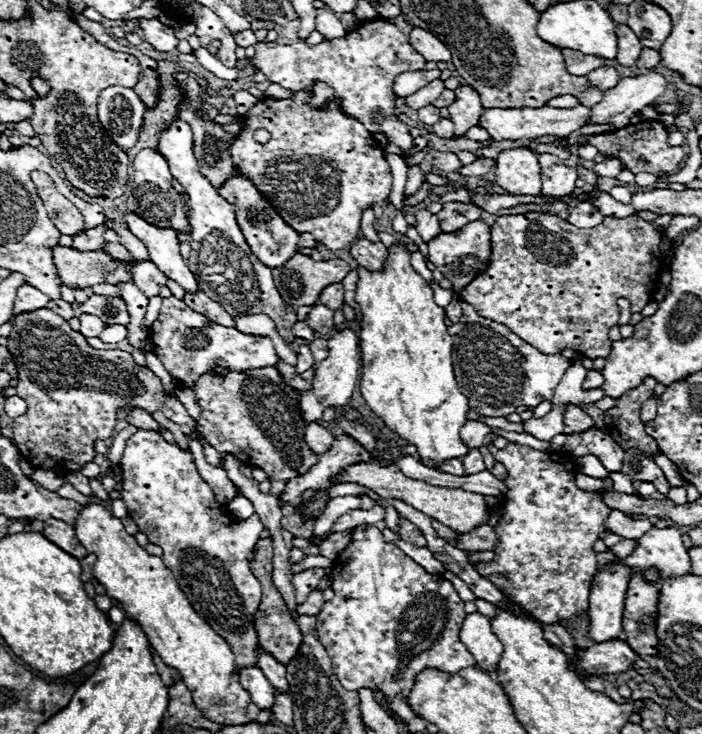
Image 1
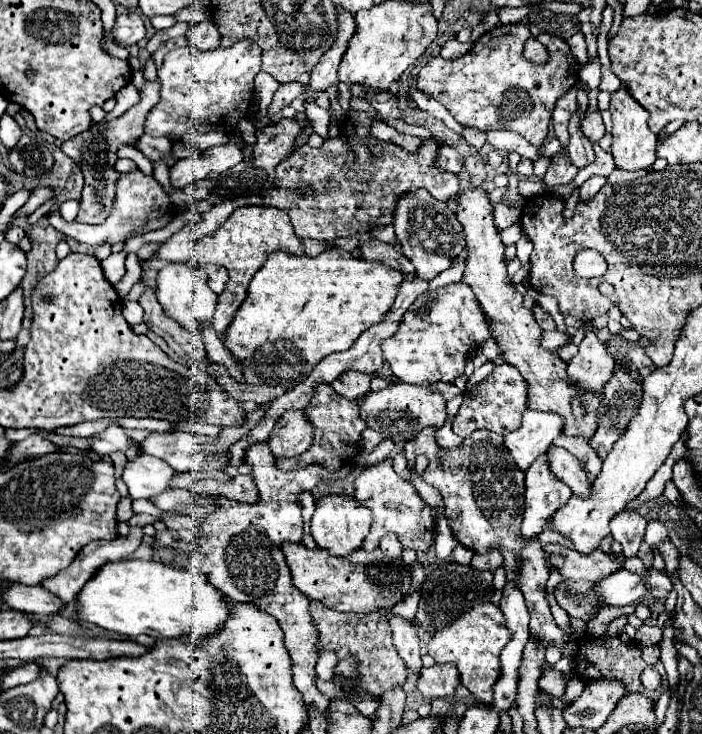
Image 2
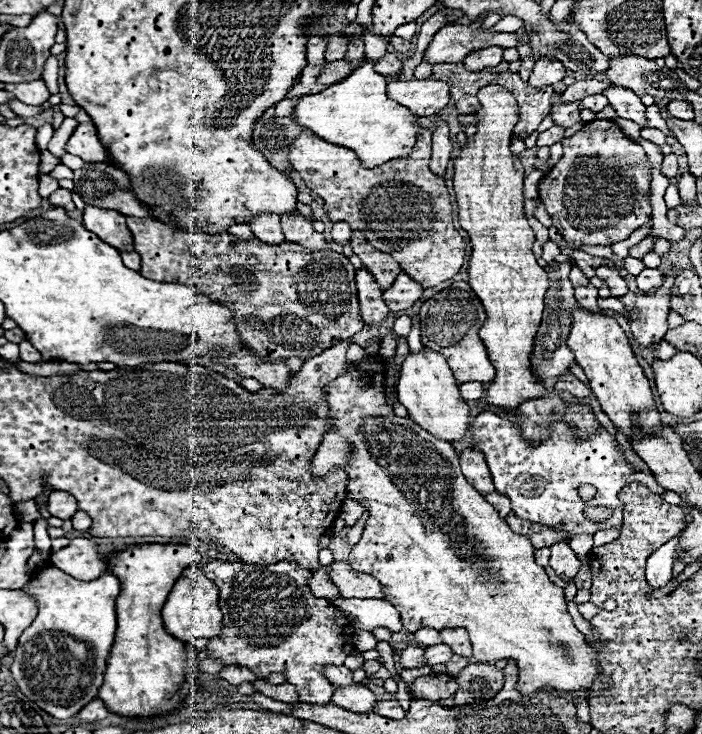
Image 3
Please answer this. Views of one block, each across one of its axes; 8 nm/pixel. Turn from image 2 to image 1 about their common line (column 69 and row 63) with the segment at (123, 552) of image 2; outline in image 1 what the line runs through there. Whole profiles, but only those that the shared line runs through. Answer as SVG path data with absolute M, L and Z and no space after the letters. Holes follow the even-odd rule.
M562 50L562 54L564 54L564 60L566 60L568 72L574 74L574 76L586 76L590 70L606 64L604 58L588 56L588 54L578 56L578 52L574 52L574 50Z

